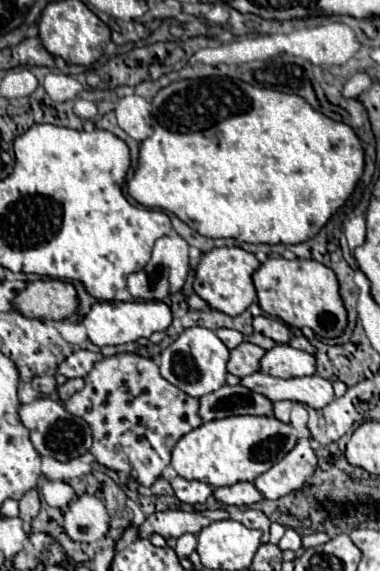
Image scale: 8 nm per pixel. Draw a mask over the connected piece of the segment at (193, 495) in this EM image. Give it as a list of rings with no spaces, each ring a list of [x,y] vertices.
[[[181,476],[171,480],[171,488],[173,488],[175,496],[185,504],[205,504],[213,496],[211,486],[207,486],[205,482],[185,480]]]

